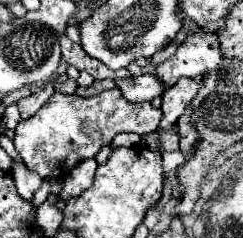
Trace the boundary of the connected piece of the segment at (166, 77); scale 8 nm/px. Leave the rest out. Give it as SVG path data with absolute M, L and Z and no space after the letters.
M198 27L186 35L170 59L156 67L156 75L172 87L182 77L204 77L212 71L220 71L222 65L224 55L218 47L218 33L208 33Z

